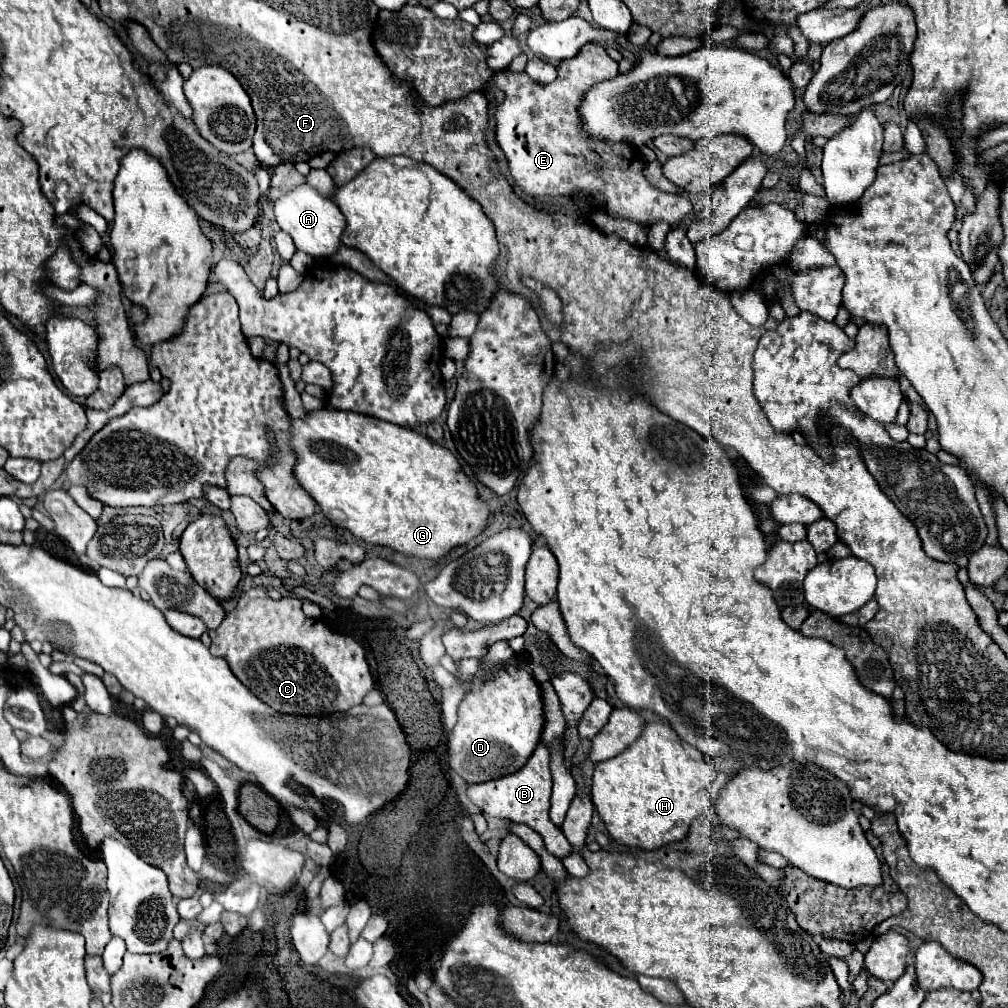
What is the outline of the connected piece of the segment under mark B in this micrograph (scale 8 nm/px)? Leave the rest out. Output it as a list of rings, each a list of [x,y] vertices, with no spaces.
[[[540,742],[524,768],[520,768],[514,774],[502,776],[498,780],[468,784],[466,796],[472,804],[476,804],[488,816],[496,816],[496,818],[502,818],[502,820],[510,820],[510,822],[526,824],[526,826],[534,828],[542,836],[548,852],[554,854],[556,858],[564,858],[572,852],[572,846],[566,840],[561,828],[554,826],[552,820],[550,820],[550,792],[552,792],[550,758],[552,758],[552,752],[550,752],[548,744]]]

